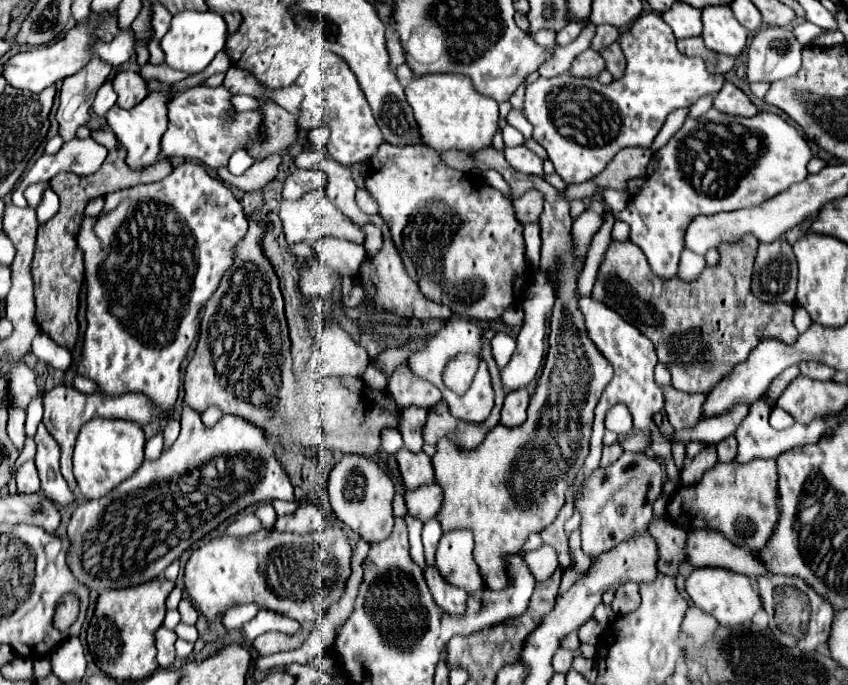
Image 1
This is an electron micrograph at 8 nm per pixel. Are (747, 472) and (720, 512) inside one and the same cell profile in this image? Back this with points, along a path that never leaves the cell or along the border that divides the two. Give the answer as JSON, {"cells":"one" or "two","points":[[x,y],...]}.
{"cells":"one","points":[[739,477],[737,492]]}

